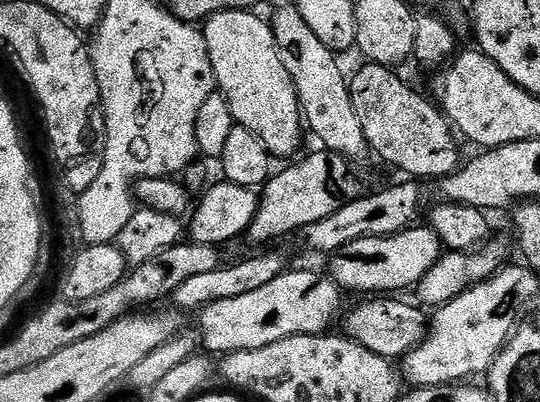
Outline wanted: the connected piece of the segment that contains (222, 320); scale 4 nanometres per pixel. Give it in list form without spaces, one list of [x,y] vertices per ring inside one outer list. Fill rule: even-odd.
[[[282,272],[273,282],[250,291],[221,298],[212,304],[202,305],[199,316],[201,336],[206,351],[211,354],[226,354],[241,350],[259,350],[281,338],[290,336],[322,336],[327,328],[344,311],[344,289],[330,275],[319,272]]]

